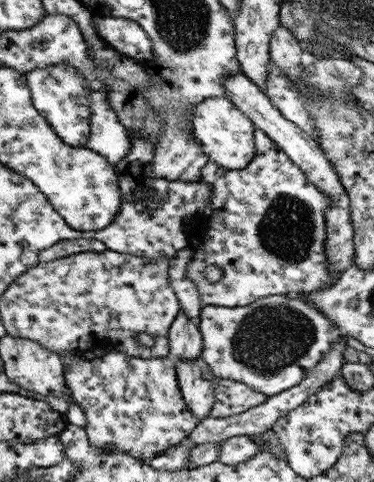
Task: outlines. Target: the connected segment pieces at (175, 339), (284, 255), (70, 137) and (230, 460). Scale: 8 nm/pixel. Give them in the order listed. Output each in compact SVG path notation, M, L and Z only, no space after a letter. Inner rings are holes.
M182 311L176 315L170 328L170 359L194 360L201 356L203 338L196 320L187 317Z
M255 129L254 138L256 154L255 158L252 159L252 162L248 163L247 168L244 168L244 170L223 169L217 162L209 161L205 164L204 168L202 168L202 174L200 174L200 180L211 187L213 196L211 196L211 202L209 202L209 206L207 206L205 210L197 212L191 217L191 221L193 222L192 233L190 233L188 238L187 247L194 249L195 252L195 255L189 264L188 278L192 279L197 284L203 306L212 305L230 308L243 307L255 300L263 299L267 296L311 293L312 291L318 291L322 288L328 288L328 285L334 284L334 282L338 280L338 278L333 278L333 276L329 274L331 261L327 260L328 236L324 213L327 211L328 207L333 207L334 205L347 205L347 192L345 192L339 200L331 200L327 194L320 192L319 188L314 187L314 185L308 182L308 177L304 175L303 170L300 169L299 166L296 165L266 133L262 132L260 129ZM209 266L217 266L222 269L223 277L217 283L211 283L205 277L205 268L208 268Z
M64 63L48 68L35 68L26 73L31 89L32 105L46 118L54 133L68 146L84 149L90 137L89 82L80 69Z
M234 436L219 442L219 461L222 464L236 466L250 460L260 451L270 446L264 440L253 436Z

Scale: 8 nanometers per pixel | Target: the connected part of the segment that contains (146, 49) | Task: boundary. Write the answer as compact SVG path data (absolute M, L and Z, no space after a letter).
M92 16L91 19L97 36L113 49L140 62L153 59L152 41L137 22L116 17Z

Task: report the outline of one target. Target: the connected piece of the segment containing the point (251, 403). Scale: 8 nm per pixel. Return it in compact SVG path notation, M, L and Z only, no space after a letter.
M228 378L219 379L215 387L215 403L209 410L212 418L226 418L266 402L267 396L248 388L244 382Z

